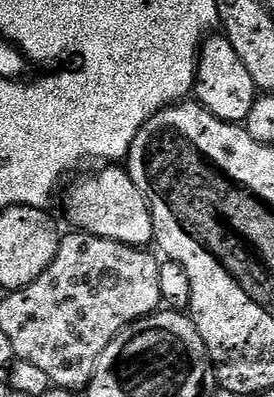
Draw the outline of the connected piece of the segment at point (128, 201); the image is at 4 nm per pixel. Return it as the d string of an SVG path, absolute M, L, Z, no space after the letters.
M106 165L103 171L91 175L79 174L74 184L66 191L66 215L71 228L87 235L115 239L129 247L145 248L154 243L154 222L150 216L150 206L146 204L144 193L132 181L129 170L118 165Z

